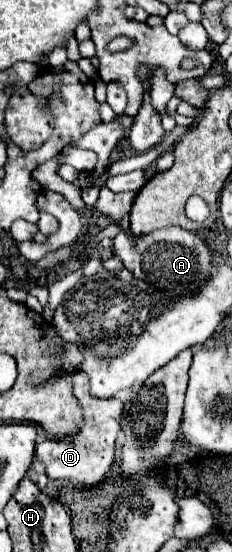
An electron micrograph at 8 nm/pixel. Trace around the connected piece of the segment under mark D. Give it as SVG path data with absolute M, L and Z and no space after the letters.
M83 371L73 373L73 395L77 397L77 401L83 409L83 425L81 425L79 433L39 441L35 455L39 461L45 463L47 475L51 479L71 481L71 483L81 485L83 489L93 489L107 477L109 467L115 459L115 439L119 433L121 415L123 415L123 401L91 397L89 385L87 385L87 375Z

